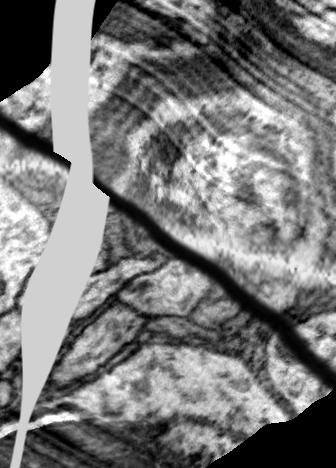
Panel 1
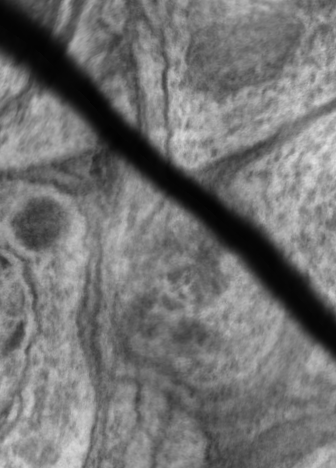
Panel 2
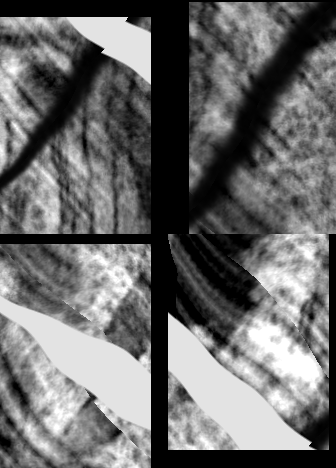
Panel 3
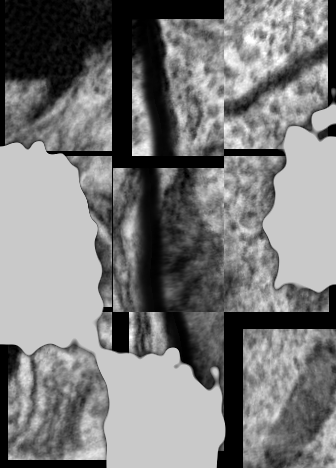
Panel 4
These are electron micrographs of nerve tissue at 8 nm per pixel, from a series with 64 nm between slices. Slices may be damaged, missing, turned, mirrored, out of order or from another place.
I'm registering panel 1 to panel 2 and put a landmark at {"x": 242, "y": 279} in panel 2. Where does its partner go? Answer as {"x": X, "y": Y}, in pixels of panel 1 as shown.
{"x": 191, "y": 181}

